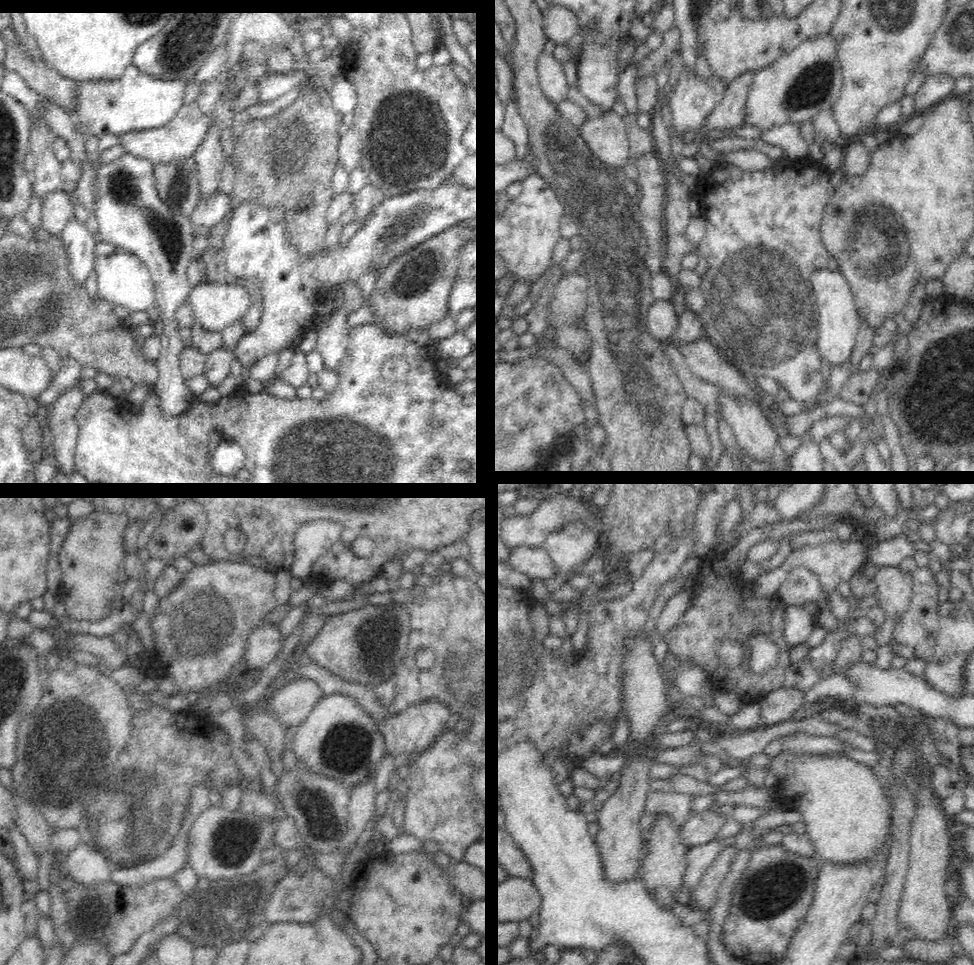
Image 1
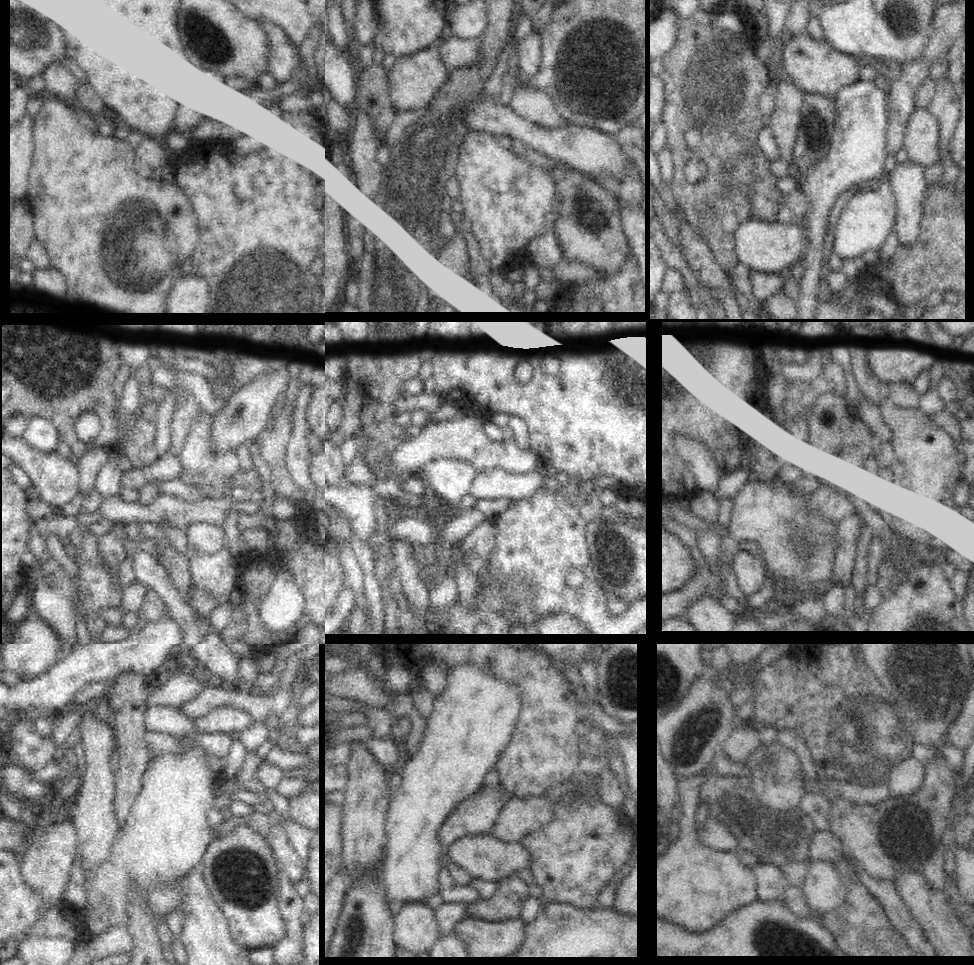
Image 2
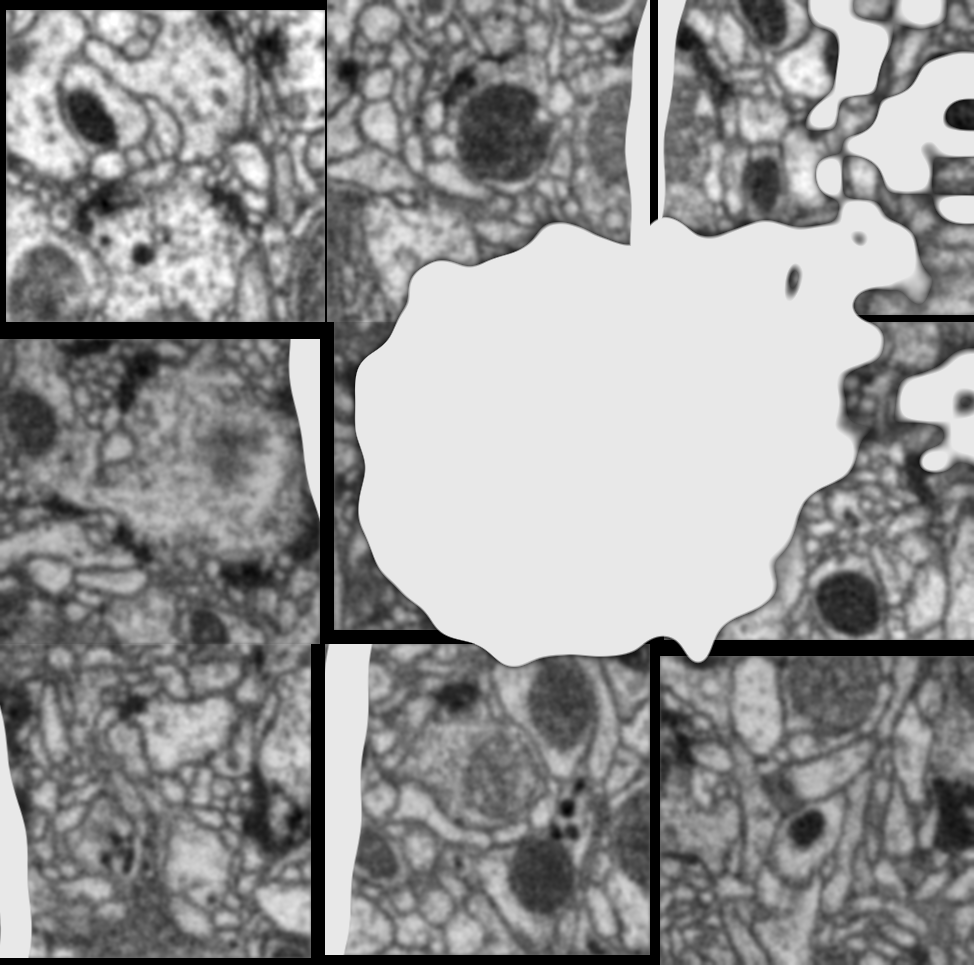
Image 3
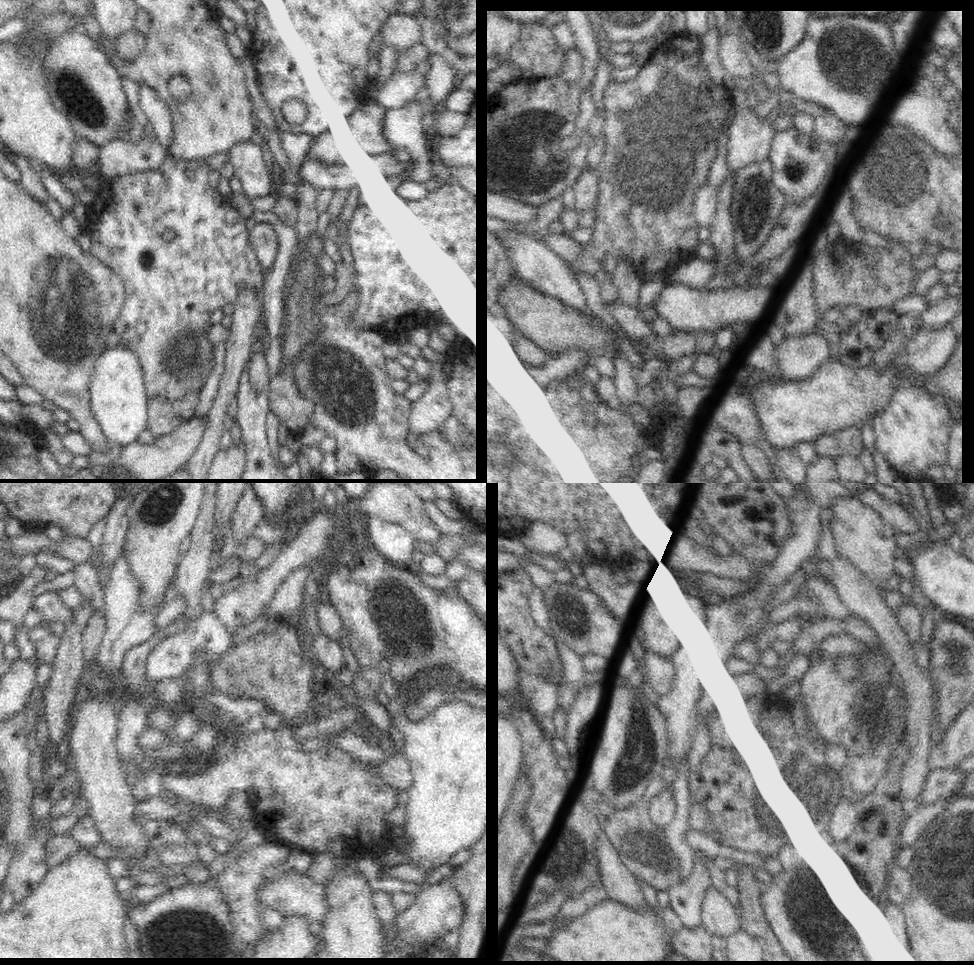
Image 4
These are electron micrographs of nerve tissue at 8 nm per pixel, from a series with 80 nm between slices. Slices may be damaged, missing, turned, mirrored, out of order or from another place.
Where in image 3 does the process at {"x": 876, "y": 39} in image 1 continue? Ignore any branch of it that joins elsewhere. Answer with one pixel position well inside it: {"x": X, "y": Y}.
{"x": 19, "y": 79}

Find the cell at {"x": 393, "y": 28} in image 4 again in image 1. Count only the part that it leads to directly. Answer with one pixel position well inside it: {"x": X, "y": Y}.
{"x": 560, "y": 25}

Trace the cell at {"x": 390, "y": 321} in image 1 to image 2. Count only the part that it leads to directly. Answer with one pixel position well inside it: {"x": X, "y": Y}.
{"x": 589, "y": 226}

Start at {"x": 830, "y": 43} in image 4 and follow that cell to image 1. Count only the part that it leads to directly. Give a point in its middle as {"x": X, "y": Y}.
{"x": 134, "y": 104}

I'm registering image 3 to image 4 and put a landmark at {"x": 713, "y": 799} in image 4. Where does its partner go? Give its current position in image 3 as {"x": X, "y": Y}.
{"x": 430, "y": 786}

